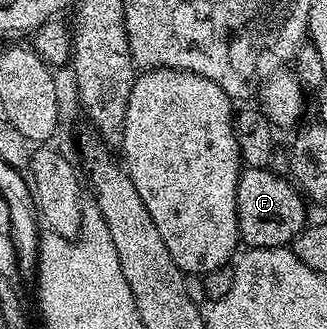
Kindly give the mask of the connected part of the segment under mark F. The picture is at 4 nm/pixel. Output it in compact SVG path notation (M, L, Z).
M262 166L246 167L237 184L237 224L242 245L247 248L290 247L308 225L304 195L294 181L274 174L274 169Z

